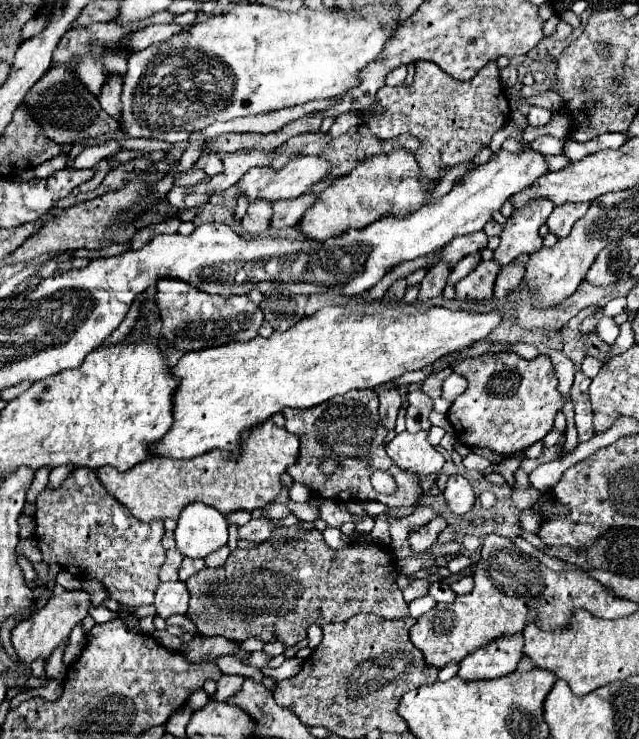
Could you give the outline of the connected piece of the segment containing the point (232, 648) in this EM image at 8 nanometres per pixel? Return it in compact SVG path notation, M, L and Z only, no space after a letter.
M194 636L192 642L184 646L184 656L188 662L214 662L218 656L232 656L238 652L236 642L230 642L226 638L204 638Z

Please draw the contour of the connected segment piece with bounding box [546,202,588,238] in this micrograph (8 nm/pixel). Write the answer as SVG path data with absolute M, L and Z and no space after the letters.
M568 202L566 206L556 206L546 224L556 238L564 238L570 234L574 222L582 214L586 214L586 210L588 210L588 204L574 204L574 202Z

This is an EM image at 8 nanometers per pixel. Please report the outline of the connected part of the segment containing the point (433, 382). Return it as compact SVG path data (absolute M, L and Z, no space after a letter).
M448 368L438 372L438 374L430 374L424 382L422 382L422 390L430 396L430 398L440 398L442 396L442 382L448 376Z

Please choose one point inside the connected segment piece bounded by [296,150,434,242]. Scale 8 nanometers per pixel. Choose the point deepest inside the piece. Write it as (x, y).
(380, 185)

